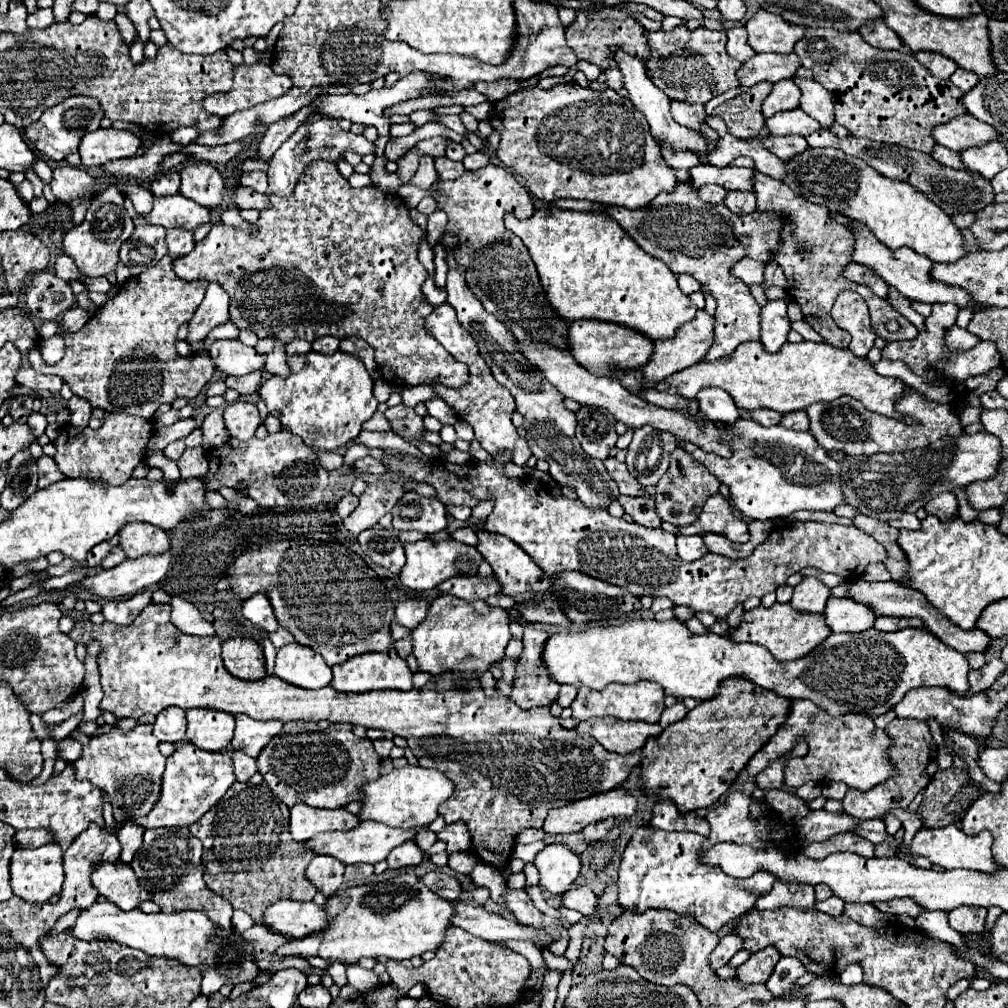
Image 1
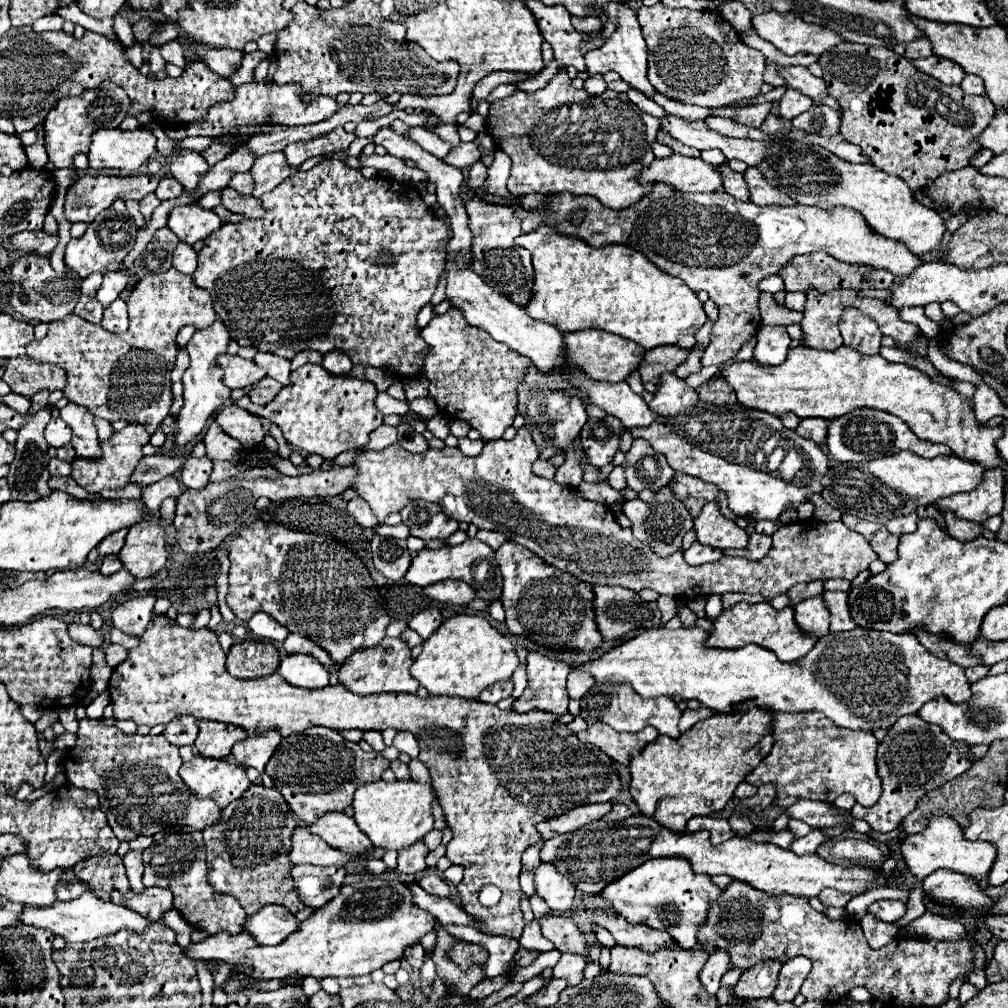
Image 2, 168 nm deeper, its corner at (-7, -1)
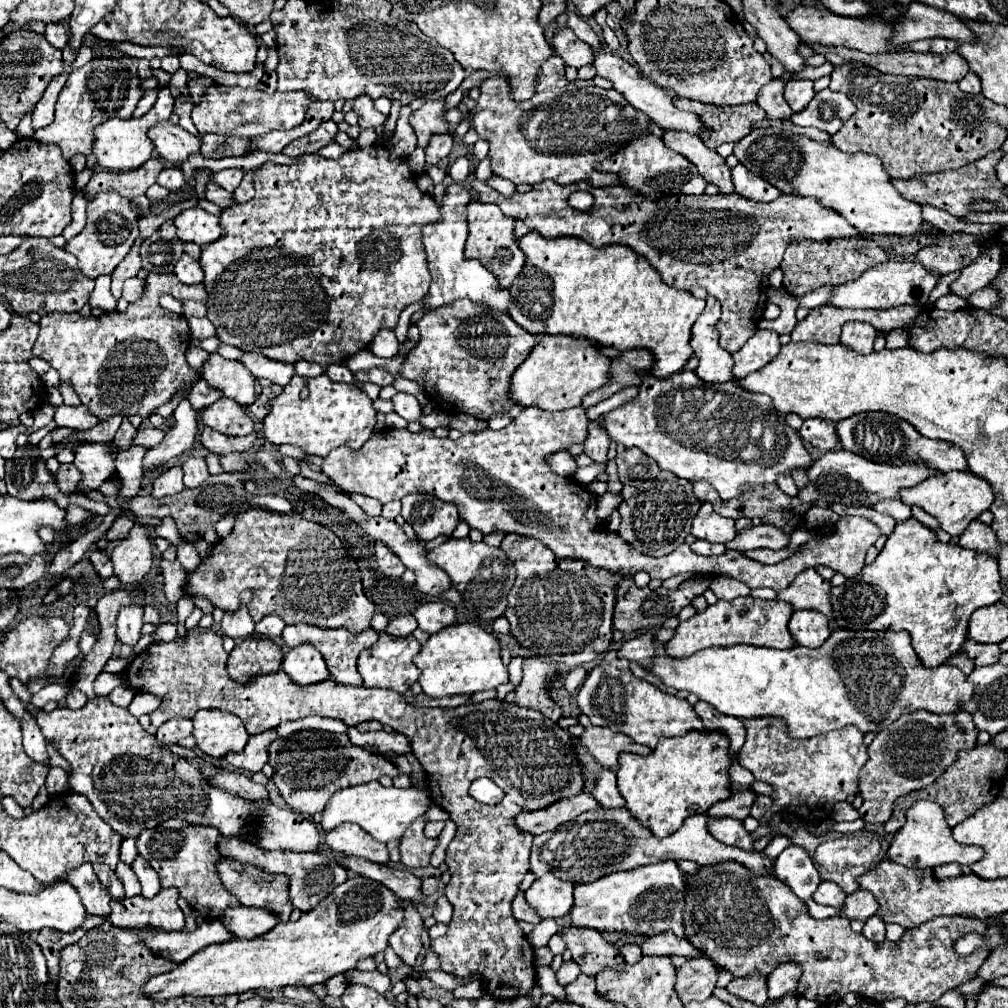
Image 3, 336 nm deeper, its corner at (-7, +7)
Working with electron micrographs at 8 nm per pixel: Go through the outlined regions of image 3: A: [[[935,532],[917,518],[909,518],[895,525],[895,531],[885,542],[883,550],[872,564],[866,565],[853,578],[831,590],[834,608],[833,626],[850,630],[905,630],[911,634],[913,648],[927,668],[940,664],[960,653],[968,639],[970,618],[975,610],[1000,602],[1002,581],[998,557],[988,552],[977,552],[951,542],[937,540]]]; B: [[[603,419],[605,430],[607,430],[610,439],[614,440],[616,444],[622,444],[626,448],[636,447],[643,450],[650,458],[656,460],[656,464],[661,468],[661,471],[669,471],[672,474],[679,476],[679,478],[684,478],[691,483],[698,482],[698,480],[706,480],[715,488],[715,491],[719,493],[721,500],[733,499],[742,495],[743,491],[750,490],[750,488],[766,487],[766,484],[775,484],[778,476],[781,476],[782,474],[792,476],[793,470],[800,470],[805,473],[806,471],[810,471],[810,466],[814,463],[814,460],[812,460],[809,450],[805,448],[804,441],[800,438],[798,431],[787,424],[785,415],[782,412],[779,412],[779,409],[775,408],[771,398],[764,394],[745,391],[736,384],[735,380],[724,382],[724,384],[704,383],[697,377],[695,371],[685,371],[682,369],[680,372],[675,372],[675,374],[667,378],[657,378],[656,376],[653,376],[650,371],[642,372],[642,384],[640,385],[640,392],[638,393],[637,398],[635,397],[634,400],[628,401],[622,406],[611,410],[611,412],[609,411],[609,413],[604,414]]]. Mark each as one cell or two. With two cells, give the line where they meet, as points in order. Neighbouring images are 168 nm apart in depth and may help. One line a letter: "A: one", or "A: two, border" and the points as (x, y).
A: one
B: one

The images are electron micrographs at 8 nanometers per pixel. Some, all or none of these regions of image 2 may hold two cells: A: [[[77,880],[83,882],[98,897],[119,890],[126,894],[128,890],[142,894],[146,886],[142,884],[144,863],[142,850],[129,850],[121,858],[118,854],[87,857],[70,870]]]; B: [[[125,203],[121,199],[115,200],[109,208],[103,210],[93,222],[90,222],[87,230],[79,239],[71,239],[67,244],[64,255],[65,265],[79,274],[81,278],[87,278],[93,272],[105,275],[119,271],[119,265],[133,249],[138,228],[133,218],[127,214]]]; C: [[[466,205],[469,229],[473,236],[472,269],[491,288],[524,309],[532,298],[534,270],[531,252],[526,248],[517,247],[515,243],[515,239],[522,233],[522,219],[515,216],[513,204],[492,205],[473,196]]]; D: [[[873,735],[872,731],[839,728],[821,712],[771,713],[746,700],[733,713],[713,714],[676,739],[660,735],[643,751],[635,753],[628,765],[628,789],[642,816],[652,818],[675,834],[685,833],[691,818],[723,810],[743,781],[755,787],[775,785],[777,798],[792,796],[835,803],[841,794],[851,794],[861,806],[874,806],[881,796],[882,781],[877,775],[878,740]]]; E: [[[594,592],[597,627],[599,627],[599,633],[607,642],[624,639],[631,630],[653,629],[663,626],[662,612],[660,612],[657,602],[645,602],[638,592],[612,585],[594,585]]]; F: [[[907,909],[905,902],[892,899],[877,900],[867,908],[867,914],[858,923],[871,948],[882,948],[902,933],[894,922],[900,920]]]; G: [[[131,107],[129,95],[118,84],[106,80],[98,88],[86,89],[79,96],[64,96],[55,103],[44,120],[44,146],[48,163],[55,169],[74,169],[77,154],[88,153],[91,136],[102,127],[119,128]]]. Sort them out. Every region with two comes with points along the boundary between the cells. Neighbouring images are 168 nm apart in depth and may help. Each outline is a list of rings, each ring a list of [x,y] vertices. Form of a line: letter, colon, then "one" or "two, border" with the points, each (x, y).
A: two, border (122, 858), (125, 873), (130, 888)
B: one
C: one
D: two, border (774, 713), (770, 720), (772, 745), (768, 754), (745, 777), (746, 780)
E: one
F: two, border (867, 913), (871, 913), (883, 921), (893, 923)
G: one

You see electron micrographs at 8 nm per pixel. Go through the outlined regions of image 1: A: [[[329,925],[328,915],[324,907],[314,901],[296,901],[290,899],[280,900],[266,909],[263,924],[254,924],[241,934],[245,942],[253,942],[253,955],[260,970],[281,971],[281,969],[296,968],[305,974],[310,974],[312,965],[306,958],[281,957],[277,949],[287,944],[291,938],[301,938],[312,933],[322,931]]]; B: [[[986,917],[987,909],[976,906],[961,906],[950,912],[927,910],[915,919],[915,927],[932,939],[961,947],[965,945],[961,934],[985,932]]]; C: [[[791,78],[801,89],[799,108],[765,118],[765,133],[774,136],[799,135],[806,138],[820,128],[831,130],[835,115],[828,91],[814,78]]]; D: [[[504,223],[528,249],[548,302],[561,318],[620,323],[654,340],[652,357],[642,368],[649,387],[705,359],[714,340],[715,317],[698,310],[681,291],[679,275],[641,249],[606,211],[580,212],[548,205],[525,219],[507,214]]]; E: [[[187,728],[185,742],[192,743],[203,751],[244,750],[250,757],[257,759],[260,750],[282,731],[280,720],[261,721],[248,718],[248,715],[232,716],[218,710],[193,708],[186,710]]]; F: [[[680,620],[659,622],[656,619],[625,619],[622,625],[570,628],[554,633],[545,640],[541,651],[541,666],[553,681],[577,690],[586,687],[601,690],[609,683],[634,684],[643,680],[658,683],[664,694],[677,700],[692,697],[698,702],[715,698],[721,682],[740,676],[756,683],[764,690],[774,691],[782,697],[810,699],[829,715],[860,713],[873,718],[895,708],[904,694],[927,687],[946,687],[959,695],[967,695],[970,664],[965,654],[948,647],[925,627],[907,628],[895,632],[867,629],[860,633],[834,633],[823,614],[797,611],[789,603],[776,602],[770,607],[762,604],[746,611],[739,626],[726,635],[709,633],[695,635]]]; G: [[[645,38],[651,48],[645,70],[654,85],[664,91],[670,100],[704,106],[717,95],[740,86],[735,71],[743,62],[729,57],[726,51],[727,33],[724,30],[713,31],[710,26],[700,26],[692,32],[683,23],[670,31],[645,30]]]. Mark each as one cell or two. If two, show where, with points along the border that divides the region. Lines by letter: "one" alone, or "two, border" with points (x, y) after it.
A: two, border (262, 924), (274, 932), (290, 938)
B: two, border (947, 912), (947, 923), (960, 934)
C: two, border (799, 108), (811, 116), (821, 127)
D: two, border (699, 310), (673, 336), (654, 341)
E: two, border (235, 716), (234, 729), (229, 744), (230, 748)
F: two, border (832, 631), (809, 653), (789, 660), (778, 660), (761, 644), (737, 642), (729, 634)
G: one

